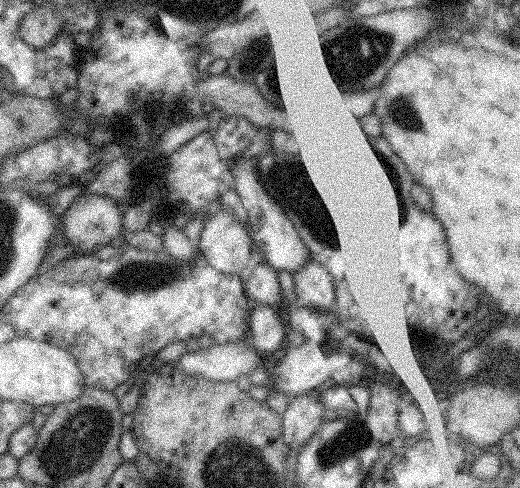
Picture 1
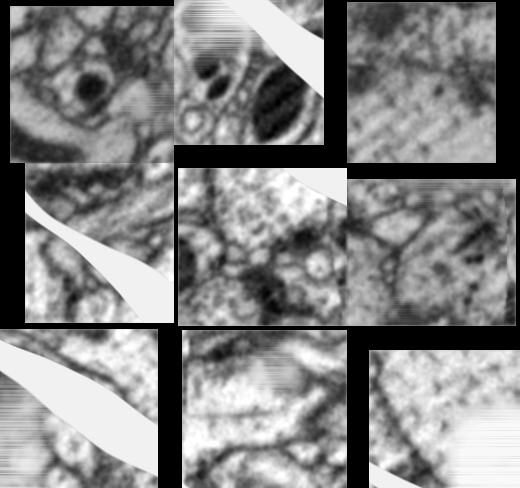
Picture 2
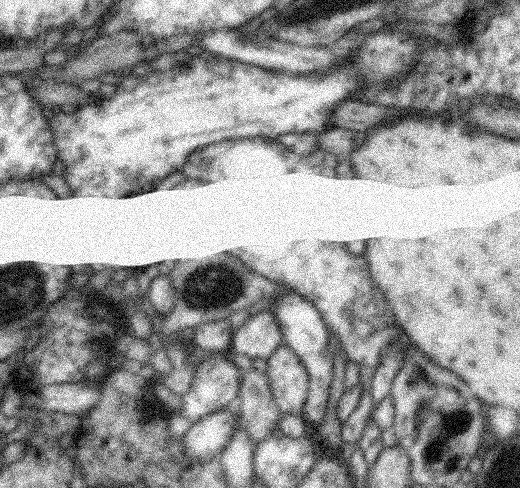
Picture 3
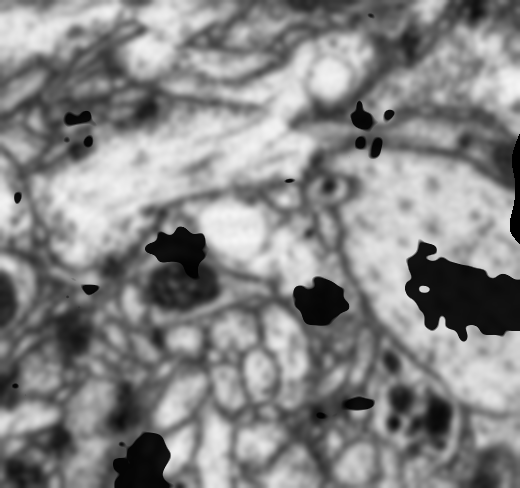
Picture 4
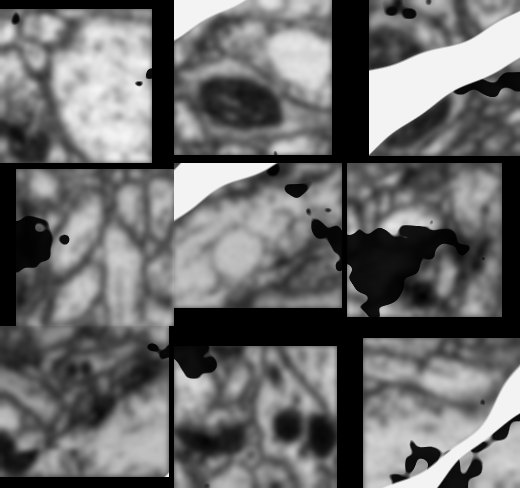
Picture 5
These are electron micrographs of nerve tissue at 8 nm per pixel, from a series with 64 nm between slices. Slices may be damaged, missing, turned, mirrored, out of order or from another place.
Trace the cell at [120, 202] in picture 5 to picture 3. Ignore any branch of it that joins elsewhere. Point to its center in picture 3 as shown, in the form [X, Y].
[259, 412]

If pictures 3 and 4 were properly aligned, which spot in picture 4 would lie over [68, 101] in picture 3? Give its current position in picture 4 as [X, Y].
[44, 155]

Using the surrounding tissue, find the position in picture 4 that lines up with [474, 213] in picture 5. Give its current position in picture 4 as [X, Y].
[82, 410]

